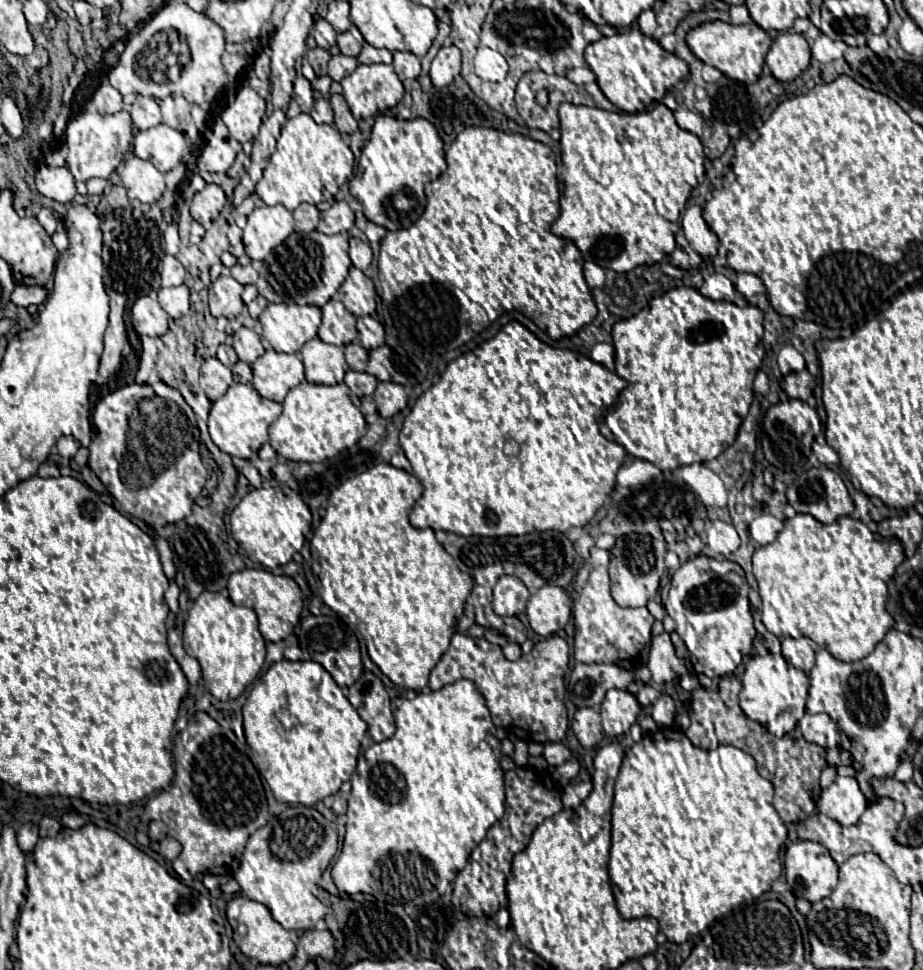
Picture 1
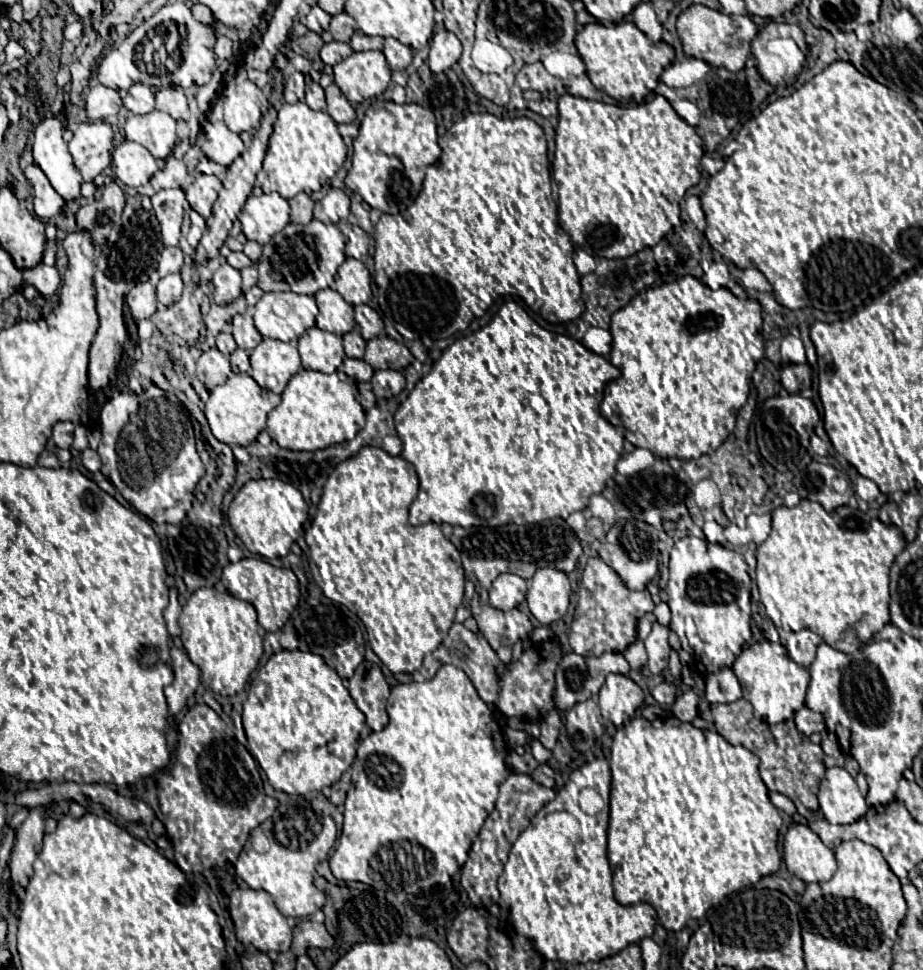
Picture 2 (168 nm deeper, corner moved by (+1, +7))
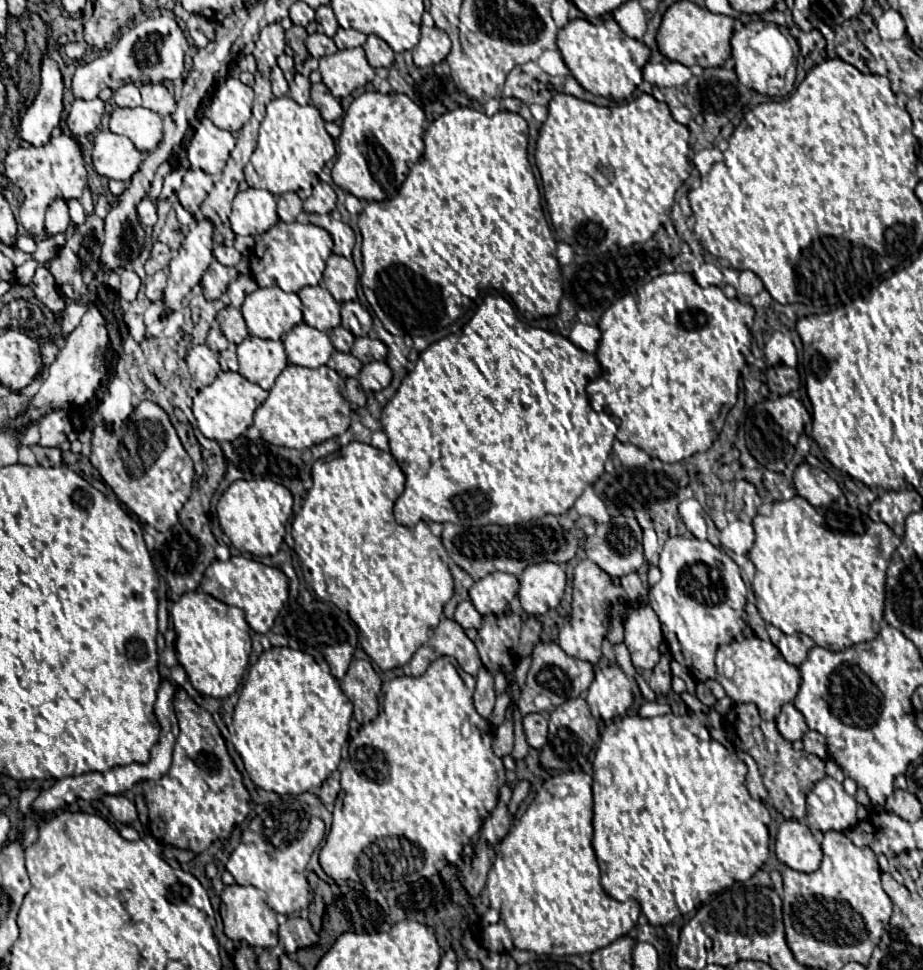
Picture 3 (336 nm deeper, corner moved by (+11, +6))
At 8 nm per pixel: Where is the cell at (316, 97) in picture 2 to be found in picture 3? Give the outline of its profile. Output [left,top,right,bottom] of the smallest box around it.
[289,75,311,105]

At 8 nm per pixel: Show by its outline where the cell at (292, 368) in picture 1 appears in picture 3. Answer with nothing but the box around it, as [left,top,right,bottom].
[237,337,287,391]

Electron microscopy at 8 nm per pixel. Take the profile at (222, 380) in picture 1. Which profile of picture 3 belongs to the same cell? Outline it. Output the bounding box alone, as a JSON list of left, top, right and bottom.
[185,345,221,385]

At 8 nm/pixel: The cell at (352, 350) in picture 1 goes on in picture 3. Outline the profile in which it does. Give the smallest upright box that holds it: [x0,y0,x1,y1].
[329,327,355,353]

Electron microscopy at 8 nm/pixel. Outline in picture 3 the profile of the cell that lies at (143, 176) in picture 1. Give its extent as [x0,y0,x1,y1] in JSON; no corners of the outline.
[93,131,141,183]

